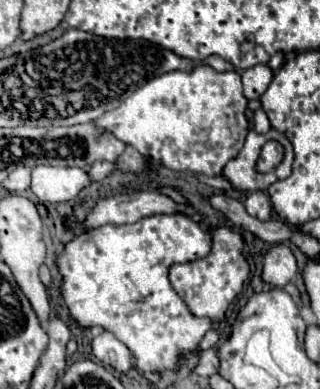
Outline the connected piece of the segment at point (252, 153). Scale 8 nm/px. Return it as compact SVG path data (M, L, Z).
M270 129L268 139L276 139L278 143L284 145L284 161L278 165L276 171L270 173L258 173L256 171L256 161L260 157L260 149L266 143L266 135L260 135L256 131L250 131L244 143L244 149L240 151L240 157L234 157L226 167L224 167L224 177L232 183L236 191L266 191L274 181L286 179L292 173L292 161L294 161L294 151L292 143L284 133Z

